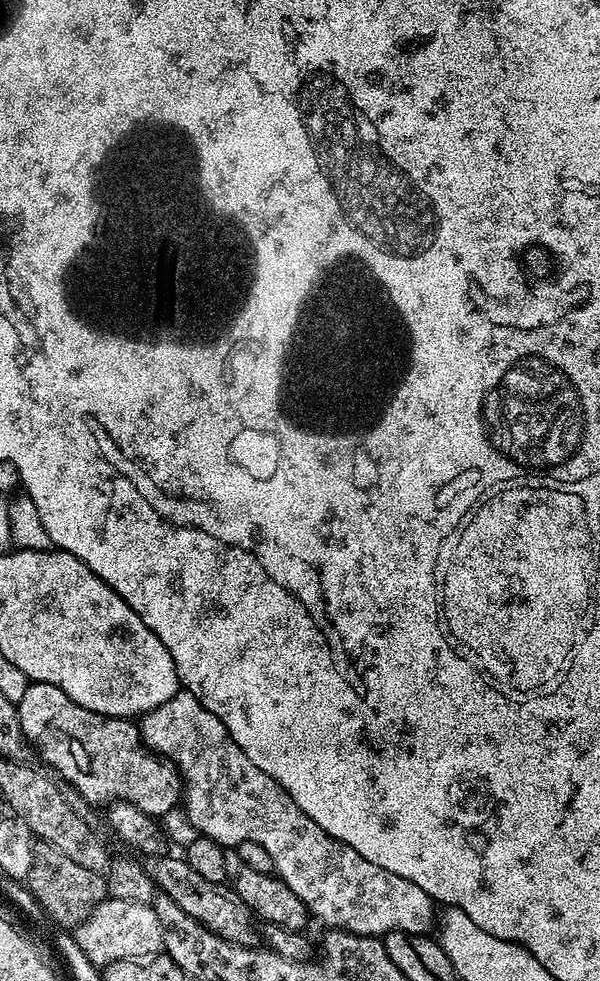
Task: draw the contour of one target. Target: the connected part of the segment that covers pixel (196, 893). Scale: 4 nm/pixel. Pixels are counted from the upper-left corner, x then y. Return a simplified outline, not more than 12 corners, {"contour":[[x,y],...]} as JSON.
{"contour":[[180,856],[150,875],[186,914],[231,944],[257,943],[257,921],[224,884]]}

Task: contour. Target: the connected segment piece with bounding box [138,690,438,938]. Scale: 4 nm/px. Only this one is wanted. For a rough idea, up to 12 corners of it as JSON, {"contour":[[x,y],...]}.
{"contour":[[203,700],[145,712],[200,782],[195,831],[257,844],[329,929],[423,936],[422,886],[328,836]]}

